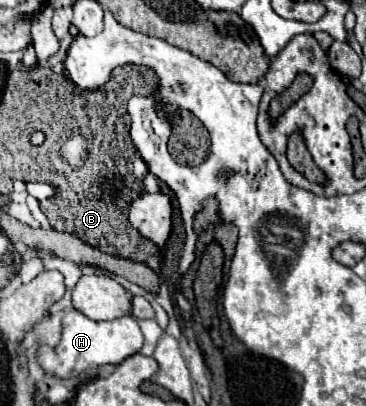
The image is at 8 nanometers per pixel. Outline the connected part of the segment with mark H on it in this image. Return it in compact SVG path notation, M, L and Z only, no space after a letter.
M68 310L62 316L60 342L52 346L42 346L38 350L38 364L46 374L56 378L74 378L80 374L92 376L92 372L102 364L120 364L128 356L142 348L142 332L134 316L120 316L106 322L96 322L86 318L78 310Z

